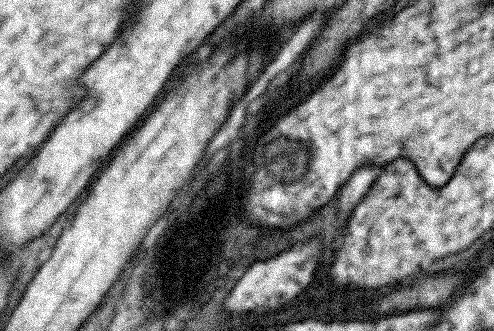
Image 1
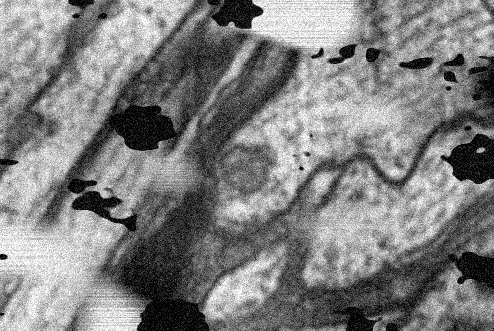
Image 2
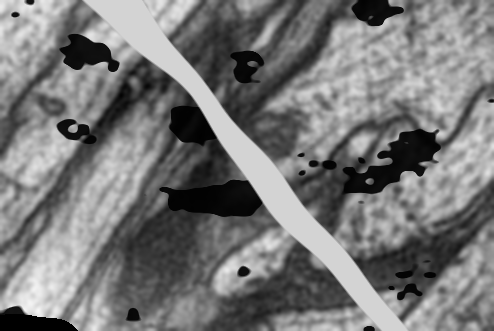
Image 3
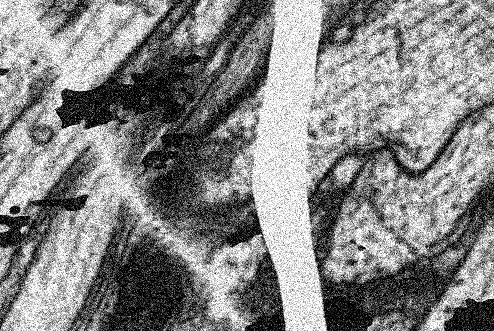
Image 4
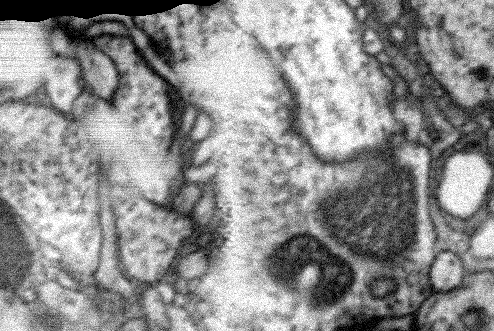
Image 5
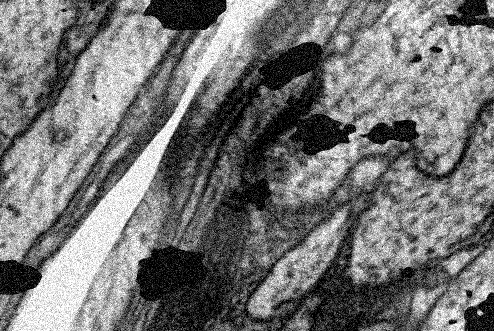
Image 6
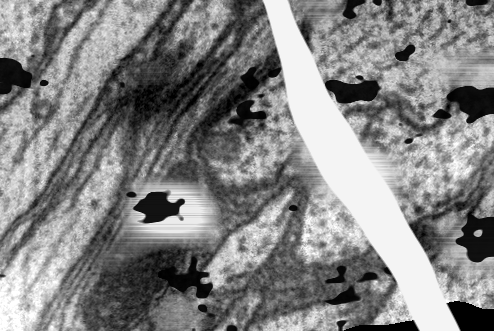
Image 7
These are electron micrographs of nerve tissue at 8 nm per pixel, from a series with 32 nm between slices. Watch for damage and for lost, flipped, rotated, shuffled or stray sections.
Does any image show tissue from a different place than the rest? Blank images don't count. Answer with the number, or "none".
5

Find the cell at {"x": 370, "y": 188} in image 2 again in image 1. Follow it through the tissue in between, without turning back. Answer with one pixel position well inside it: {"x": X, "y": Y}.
{"x": 400, "y": 230}

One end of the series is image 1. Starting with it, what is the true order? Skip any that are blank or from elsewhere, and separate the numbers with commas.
1, 2, 3, 4, 7, 6

